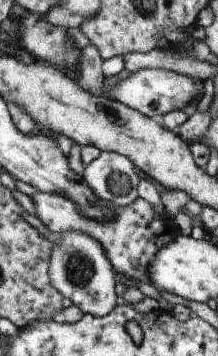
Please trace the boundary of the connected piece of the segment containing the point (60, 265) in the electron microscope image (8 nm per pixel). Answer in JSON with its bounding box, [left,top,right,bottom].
[49,231,117,317]

